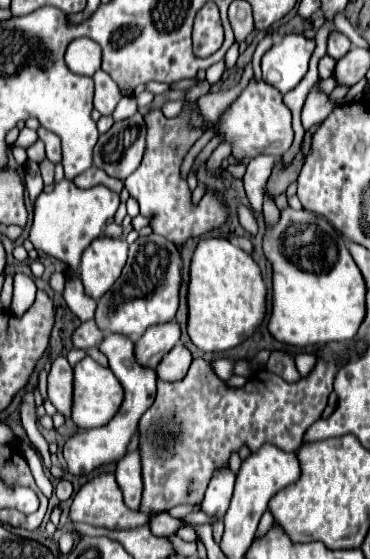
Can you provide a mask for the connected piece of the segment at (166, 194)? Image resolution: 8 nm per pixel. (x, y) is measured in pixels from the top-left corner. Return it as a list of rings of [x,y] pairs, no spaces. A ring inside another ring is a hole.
[[[184,106],[182,116],[175,118],[166,118],[160,110],[150,110],[144,114],[146,152],[142,164],[124,182],[130,196],[138,200],[140,214],[150,218],[150,226],[154,234],[160,234],[170,242],[178,242],[178,244],[184,244],[188,238],[202,236],[204,232],[220,226],[228,214],[222,198],[218,198],[212,192],[208,192],[198,206],[192,206],[188,184],[186,180],[180,178],[180,164],[188,148],[207,130],[206,125],[198,129],[188,128],[188,116],[190,116],[188,106]]]

